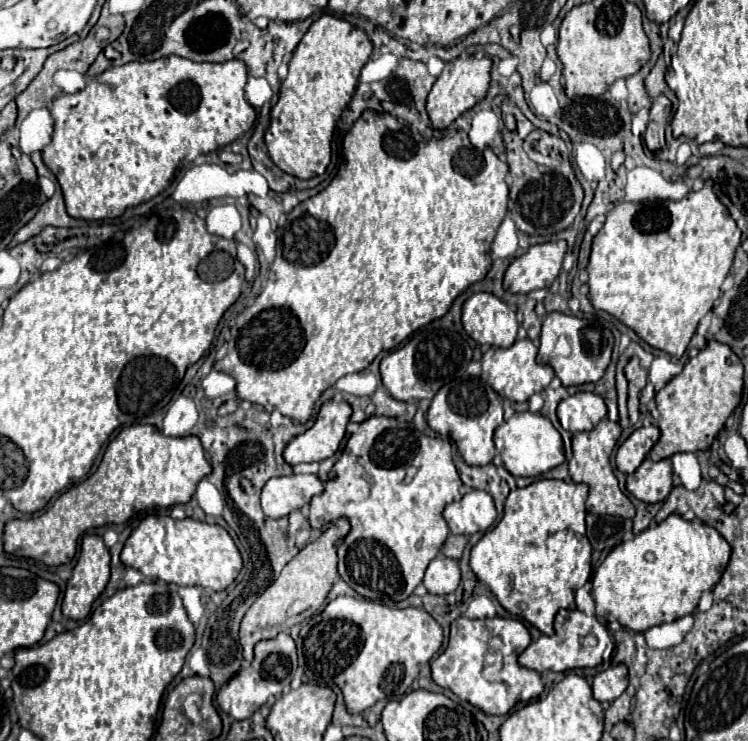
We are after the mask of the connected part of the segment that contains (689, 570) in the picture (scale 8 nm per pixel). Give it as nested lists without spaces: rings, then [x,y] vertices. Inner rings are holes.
[[[670,515],[656,527],[650,527],[636,535],[632,541],[624,541],[610,551],[602,565],[594,571],[592,579],[592,597],[596,603],[596,617],[602,621],[618,621],[622,627],[644,633],[646,629],[662,623],[676,621],[684,615],[696,611],[698,601],[704,591],[710,591],[722,577],[730,561],[728,541],[706,523],[692,523],[680,515]]]

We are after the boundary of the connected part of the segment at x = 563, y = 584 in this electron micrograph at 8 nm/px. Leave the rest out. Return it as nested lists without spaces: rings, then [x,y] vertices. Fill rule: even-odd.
[[[540,479],[530,483],[528,487],[518,487],[510,491],[506,503],[504,503],[504,517],[500,523],[488,531],[470,551],[470,567],[474,575],[486,583],[500,605],[534,627],[538,627],[544,635],[554,635],[554,615],[560,609],[574,609],[574,593],[578,587],[582,587],[590,577],[590,553],[592,547],[586,537],[586,497],[588,487],[584,483],[570,483],[570,481],[558,481],[558,479]],[[524,601],[528,607],[522,611],[518,603]]]

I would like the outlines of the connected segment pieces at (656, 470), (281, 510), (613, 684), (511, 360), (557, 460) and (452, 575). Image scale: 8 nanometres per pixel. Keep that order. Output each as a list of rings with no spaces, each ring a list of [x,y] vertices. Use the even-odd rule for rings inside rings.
[[[646,459],[632,475],[628,475],[626,489],[630,495],[634,495],[644,503],[664,501],[672,489],[670,459],[662,459],[662,461]]]
[[[316,475],[274,477],[266,481],[262,489],[262,511],[272,519],[280,519],[290,511],[310,503],[310,499],[322,491],[324,483]]]
[[[616,665],[610,667],[602,673],[598,673],[592,681],[592,691],[594,691],[594,699],[604,703],[612,703],[614,699],[618,699],[628,687],[628,669],[624,665]]]
[[[518,339],[518,341],[514,341],[514,345],[506,347],[506,349],[490,347],[480,360],[481,379],[486,381],[500,397],[506,397],[516,403],[528,401],[530,395],[546,389],[550,385],[550,381],[554,379],[554,369],[548,365],[538,365],[536,353],[538,353],[538,347],[530,339]]]
[[[532,411],[514,413],[506,421],[504,448],[496,448],[496,451],[501,456],[504,467],[516,477],[534,477],[552,467],[558,467],[564,461],[562,437],[544,415]]]
[[[436,555],[436,559],[428,565],[424,575],[424,587],[432,595],[448,595],[460,583],[460,567],[454,559],[444,555]]]

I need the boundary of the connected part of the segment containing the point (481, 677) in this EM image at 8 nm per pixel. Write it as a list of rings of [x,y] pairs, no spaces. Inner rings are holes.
[[[462,615],[450,625],[448,647],[432,661],[432,679],[490,715],[506,715],[516,703],[536,699],[544,691],[540,673],[518,665],[518,655],[528,645],[530,633],[518,619],[468,619]]]

